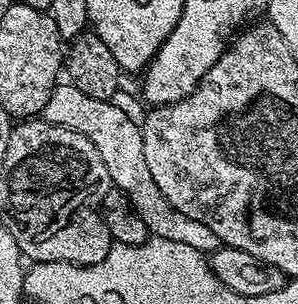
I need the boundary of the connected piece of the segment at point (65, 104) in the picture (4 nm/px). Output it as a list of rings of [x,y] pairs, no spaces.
[[[59,84],[47,100],[43,118],[56,126],[71,128],[71,132],[79,132],[79,136],[87,136],[87,140],[95,144],[95,152],[99,152],[99,156],[103,156],[103,164],[107,164],[113,186],[127,196],[131,208],[139,212],[152,237],[187,244],[203,255],[216,250],[219,245],[217,234],[211,232],[207,224],[199,224],[199,220],[183,216],[183,212],[179,212],[163,192],[159,192],[159,184],[155,184],[155,176],[151,176],[151,168],[147,168],[147,160],[143,160],[141,127],[136,121],[133,123],[132,116],[123,107],[116,104],[113,100],[87,96],[73,85]]]

